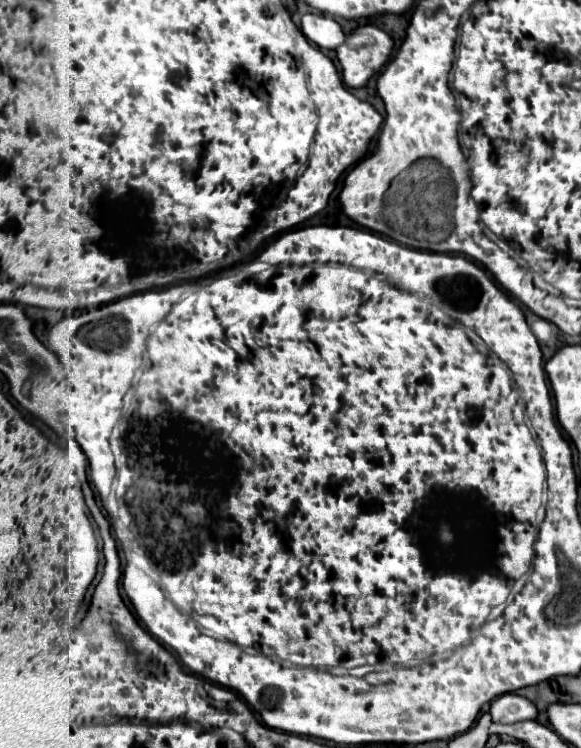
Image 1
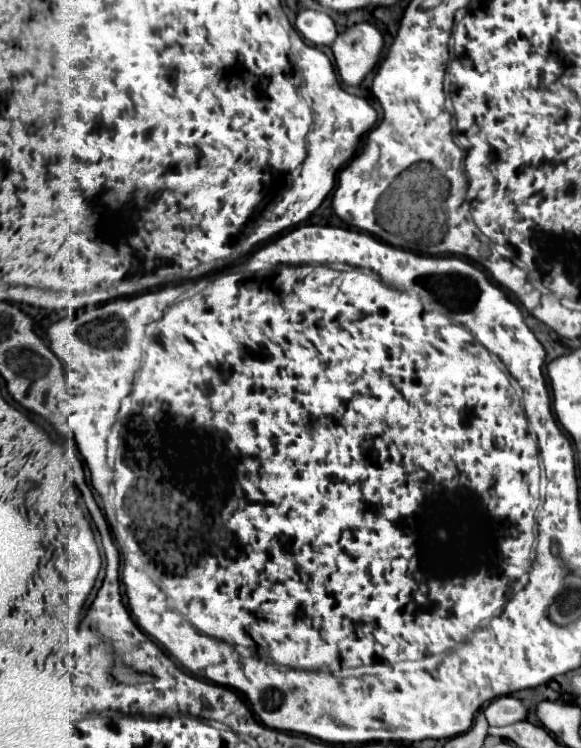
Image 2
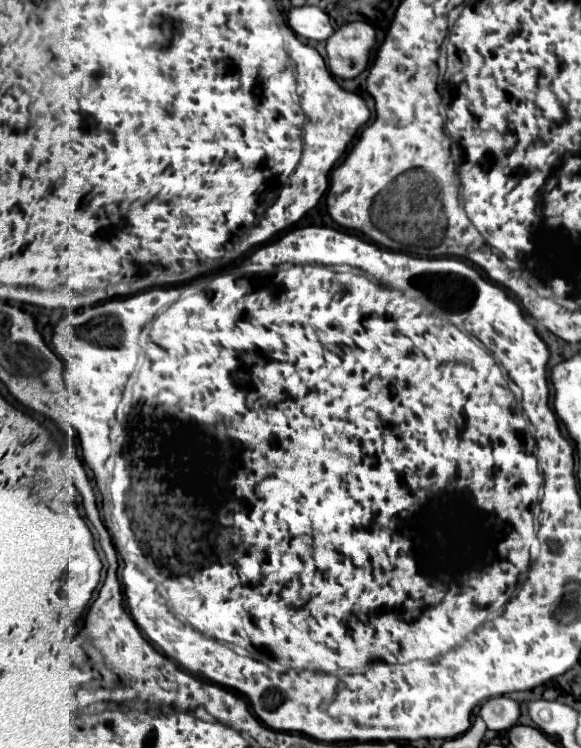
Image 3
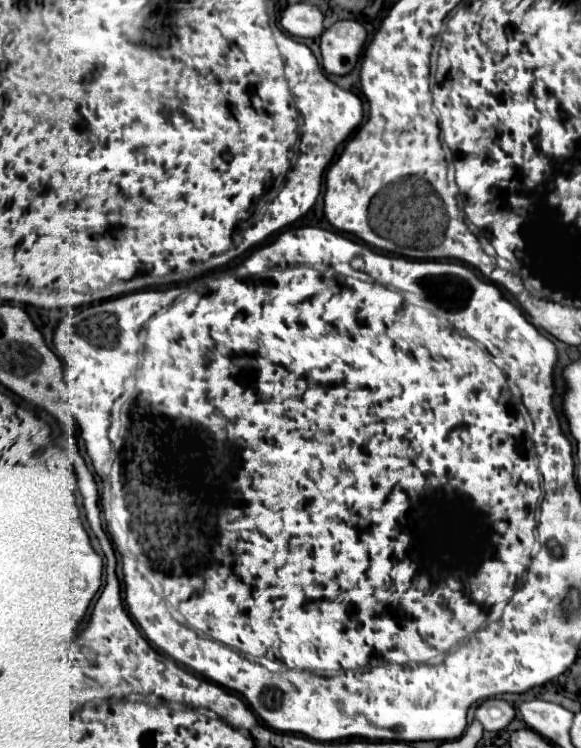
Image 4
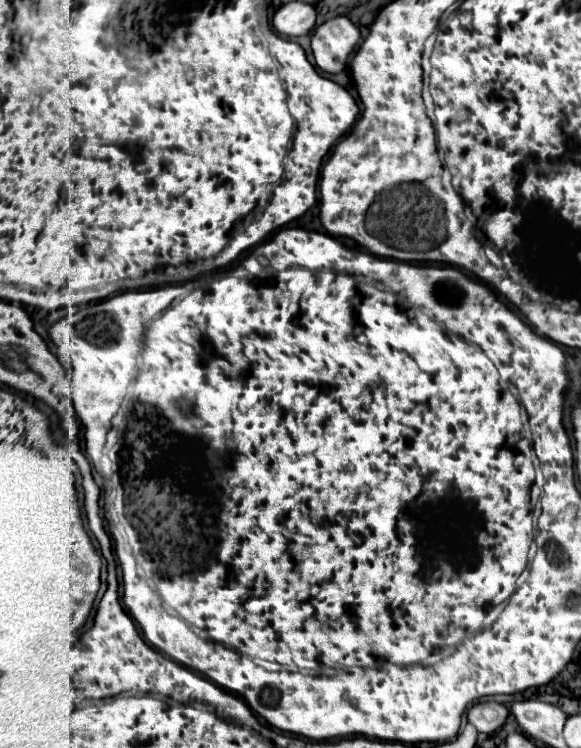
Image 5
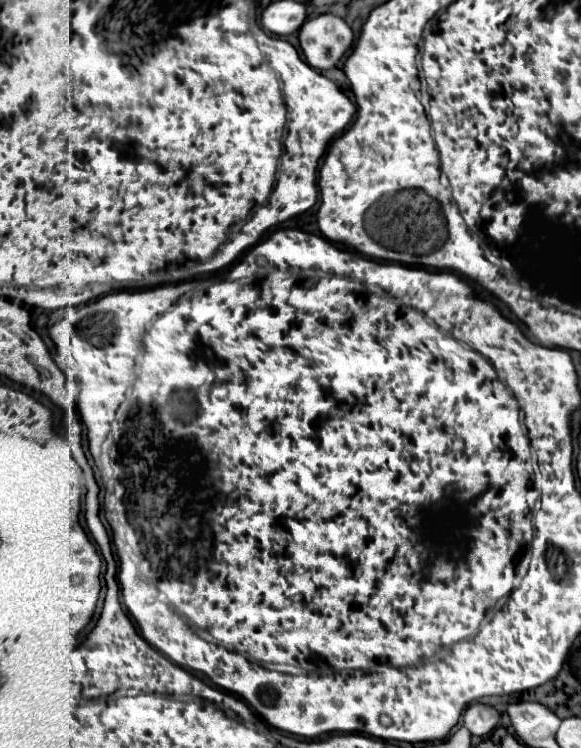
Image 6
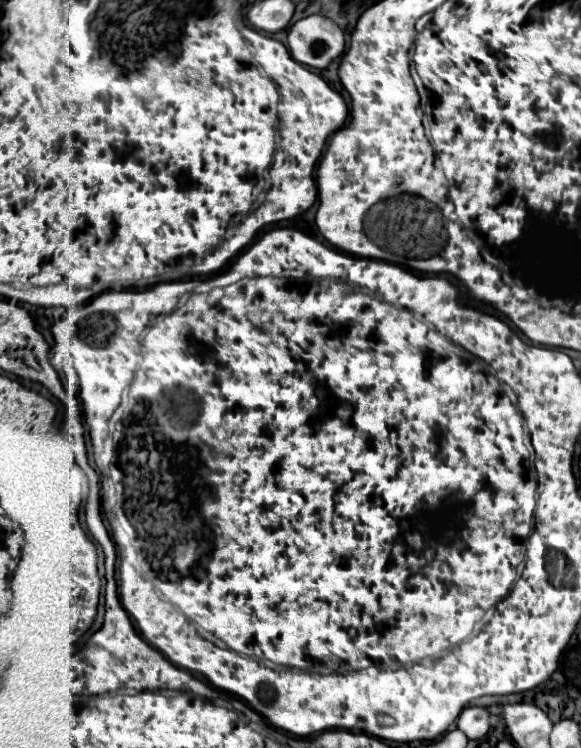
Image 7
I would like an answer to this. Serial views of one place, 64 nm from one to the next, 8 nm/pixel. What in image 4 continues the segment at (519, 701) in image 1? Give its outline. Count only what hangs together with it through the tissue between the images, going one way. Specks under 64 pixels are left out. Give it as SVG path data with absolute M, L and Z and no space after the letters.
M490 698L476 708L474 718L484 726L484 730L496 732L496 730L502 730L510 724L510 720L514 718L514 712L516 710L512 704L508 704L504 700Z

